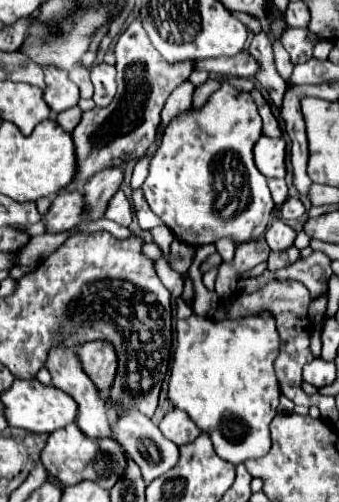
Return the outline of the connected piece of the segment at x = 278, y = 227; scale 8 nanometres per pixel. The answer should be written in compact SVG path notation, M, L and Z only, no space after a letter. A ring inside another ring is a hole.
M274 205L274 221L270 223L268 231L264 233L264 239L266 243L270 245L272 251L284 251L288 249L292 243L294 243L294 237L296 237L296 231L292 227L288 227L282 219L280 219L280 207Z

